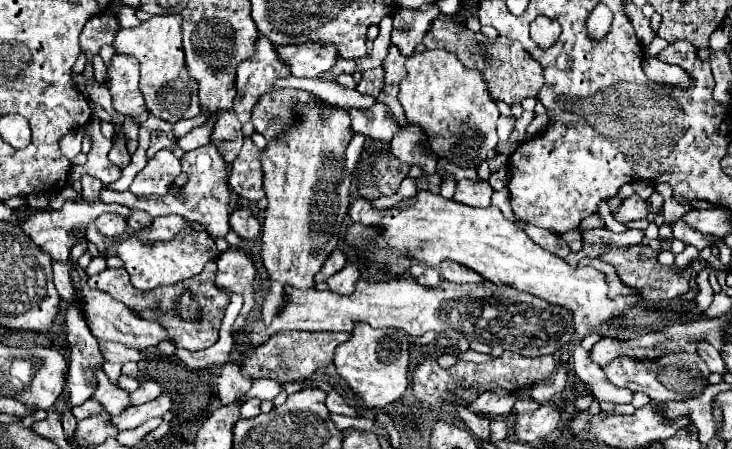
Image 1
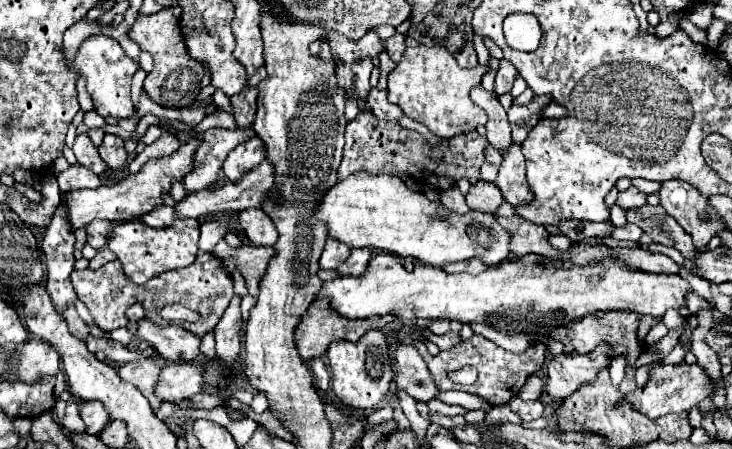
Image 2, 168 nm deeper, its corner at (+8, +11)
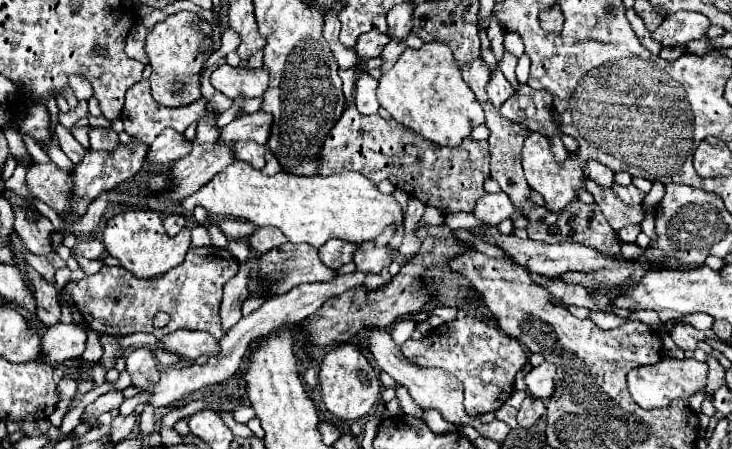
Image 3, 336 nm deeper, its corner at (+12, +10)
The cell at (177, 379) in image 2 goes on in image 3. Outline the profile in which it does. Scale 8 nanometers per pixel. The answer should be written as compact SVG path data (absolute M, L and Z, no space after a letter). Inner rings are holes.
M354 271L354 273L348 273L348 275L336 275L332 281L328 283L306 283L306 285L298 285L294 287L292 291L284 293L284 295L276 295L276 297L270 297L264 301L264 305L254 311L252 315L248 317L242 317L232 329L226 331L226 335L220 339L220 353L210 357L206 365L186 365L186 367L170 367L170 369L164 369L160 373L160 381L156 383L156 389L152 389L152 393L140 393L136 397L125 398L122 405L119 407L121 415L130 415L135 408L144 403L150 403L154 407L168 407L176 401L180 401L182 397L202 389L202 387L208 387L208 385L214 385L214 383L222 383L226 381L228 377L232 377L238 369L240 369L240 363L252 343L252 337L258 339L286 323L298 323L306 317L310 317L316 309L320 309L324 305L324 301L328 301L330 297L336 297L348 289L354 289L358 285L364 283L364 277L366 273L360 273L360 271Z

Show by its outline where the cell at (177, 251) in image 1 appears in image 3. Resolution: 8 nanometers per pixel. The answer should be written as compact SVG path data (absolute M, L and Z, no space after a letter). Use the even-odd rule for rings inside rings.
M134 209L134 211L122 211L122 213L114 215L106 223L102 241L106 245L106 251L112 257L116 257L122 263L122 267L126 267L128 271L132 271L140 279L148 279L148 277L162 275L184 261L186 251L190 247L190 229L184 227L178 235L170 237L164 231L162 219L156 211Z

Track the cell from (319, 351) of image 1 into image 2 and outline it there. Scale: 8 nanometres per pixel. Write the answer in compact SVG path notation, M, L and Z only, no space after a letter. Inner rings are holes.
M316 300L316 304L312 302L306 316L300 318L300 324L296 326L296 332L294 332L294 338L296 338L296 348L298 348L298 354L304 362L312 360L312 358L318 358L322 354L326 354L328 346L332 342L338 342L338 340L350 340L350 342L356 342L362 334L366 334L368 330L372 328L384 328L388 322L392 322L394 318L392 316L372 316L372 318L364 318L364 320L348 320L344 316L338 316L334 312L328 310L328 300Z

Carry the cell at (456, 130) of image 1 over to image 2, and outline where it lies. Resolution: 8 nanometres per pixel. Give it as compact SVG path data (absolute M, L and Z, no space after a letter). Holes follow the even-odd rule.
M440 46L406 48L406 52L402 54L402 60L396 64L394 72L390 74L390 80L388 80L388 100L398 104L404 110L406 116L410 116L412 120L422 122L434 134L438 134L442 138L452 138L452 136L458 136L458 134L464 134L464 132L472 132L472 130L476 130L476 126L486 124L486 120L488 120L486 112L480 106L476 106L472 102L472 98L470 98L470 90L480 84L482 74L484 74L482 66L460 68L456 64L456 58L446 48L440 48Z

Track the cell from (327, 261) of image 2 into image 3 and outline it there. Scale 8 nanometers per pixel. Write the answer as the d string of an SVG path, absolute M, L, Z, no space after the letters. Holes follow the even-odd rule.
M332 239L326 241L320 247L320 259L324 265L338 269L340 265L352 261L352 253L358 249L358 245L348 245L348 241L340 241L340 239Z

